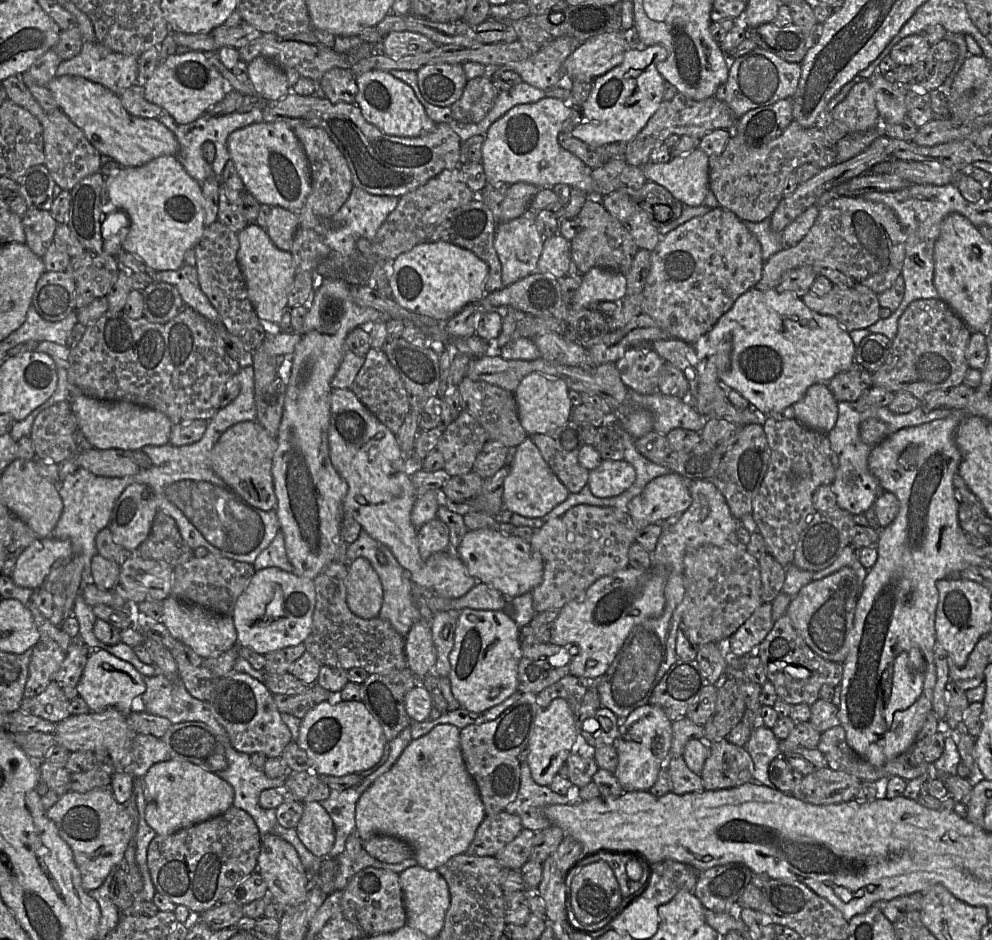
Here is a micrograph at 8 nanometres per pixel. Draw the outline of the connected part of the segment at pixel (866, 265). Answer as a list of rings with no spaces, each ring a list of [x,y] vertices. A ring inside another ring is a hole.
[[[841,196],[819,209],[816,221],[799,243],[785,247],[764,262],[762,277],[754,288],[773,289],[788,271],[808,265],[834,285],[868,288],[881,294],[901,275],[905,245],[903,228],[889,207],[859,196]]]

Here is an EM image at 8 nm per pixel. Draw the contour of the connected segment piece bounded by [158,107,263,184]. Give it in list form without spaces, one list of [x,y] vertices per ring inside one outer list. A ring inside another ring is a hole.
[[[253,108],[246,113],[233,112],[222,116],[210,116],[203,114],[195,121],[188,124],[176,122],[168,113],[163,112],[158,120],[164,124],[175,135],[179,150],[176,154],[179,162],[184,166],[189,175],[198,183],[202,184],[206,179],[211,177],[221,178],[226,163],[230,160],[227,148],[228,136],[235,130],[244,128],[253,123],[263,122],[263,108]],[[206,141],[211,141],[216,148],[216,157],[212,163],[208,163],[202,153],[202,145]]]

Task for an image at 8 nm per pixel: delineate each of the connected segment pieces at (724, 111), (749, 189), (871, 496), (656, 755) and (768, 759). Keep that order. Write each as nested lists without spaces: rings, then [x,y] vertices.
[[[677,93],[671,100],[663,100],[659,109],[648,120],[645,127],[625,145],[625,161],[632,166],[642,167],[650,162],[652,150],[662,144],[670,135],[693,136],[701,139],[716,129],[732,130],[737,118],[730,107],[723,101],[712,96],[703,100],[692,100],[682,93]]]
[[[793,120],[776,139],[761,147],[750,147],[732,134],[720,155],[709,156],[709,190],[716,196],[719,206],[733,212],[742,221],[760,222],[769,218],[783,198],[783,187],[789,174],[806,163],[824,169],[835,164],[836,146],[830,144],[823,129],[804,128]]]
[[[840,401],[837,402],[837,405],[838,418],[836,424],[827,433],[831,446],[839,460],[836,478],[832,482],[831,488],[836,495],[838,507],[848,511],[852,515],[864,514],[874,505],[882,489],[878,479],[869,469],[868,457],[873,447],[862,441],[860,437],[860,424],[868,418],[877,418],[887,425],[888,435],[891,435],[904,428],[919,426],[945,418],[952,412],[951,409],[945,407],[925,411],[921,405],[909,413],[896,414],[891,412],[888,407],[870,407],[858,401]]]
[[[644,705],[632,711],[619,726],[619,736],[615,740],[618,765],[614,772],[624,791],[648,791],[656,782],[662,762],[670,755],[672,745],[672,721],[665,712],[655,705]]]
[[[763,725],[751,730],[745,749],[754,762],[753,782],[773,787],[768,770],[770,763],[782,754],[779,743],[780,740],[775,736],[772,728]]]

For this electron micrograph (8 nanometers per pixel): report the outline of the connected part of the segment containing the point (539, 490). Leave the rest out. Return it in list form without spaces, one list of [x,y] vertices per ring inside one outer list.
[[[527,437],[518,447],[510,474],[504,481],[504,509],[527,518],[539,518],[564,502],[570,492],[552,471],[537,446]]]

